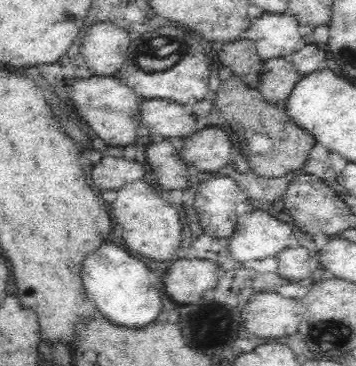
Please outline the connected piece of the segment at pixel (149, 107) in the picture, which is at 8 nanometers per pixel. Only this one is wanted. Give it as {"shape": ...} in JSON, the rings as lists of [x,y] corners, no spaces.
{"shape":[[[164,99],[141,101],[139,120],[142,126],[148,128],[150,134],[161,134],[165,139],[173,136],[183,139],[199,129],[193,113],[187,113],[176,101]]]}

